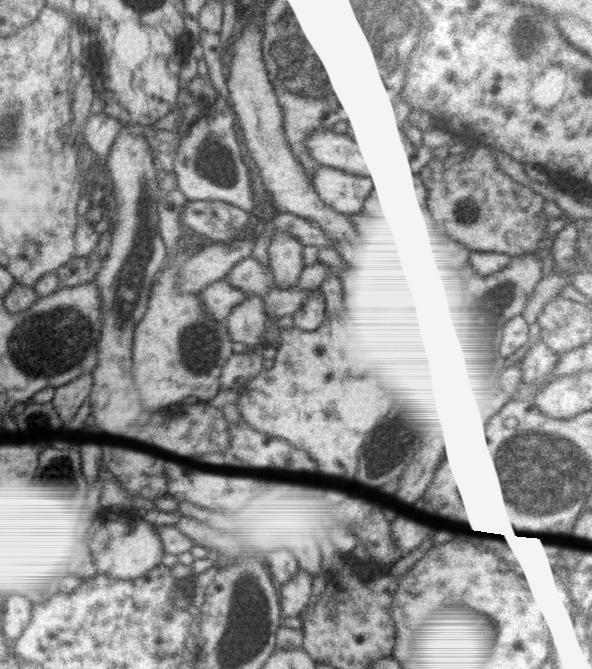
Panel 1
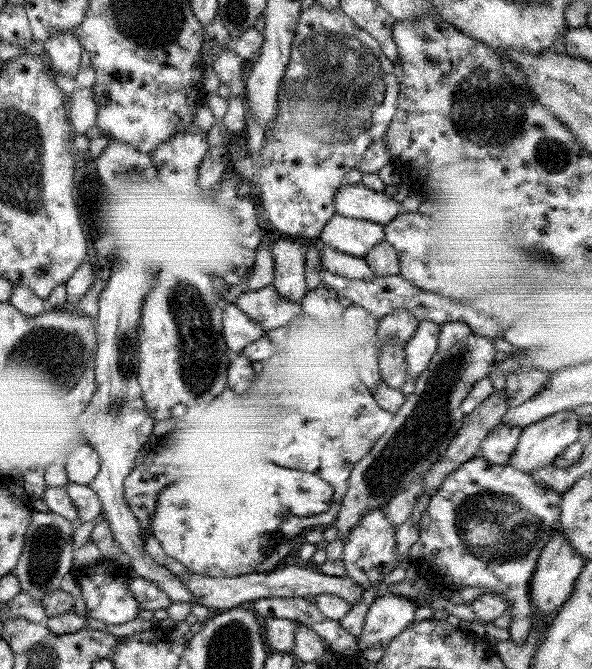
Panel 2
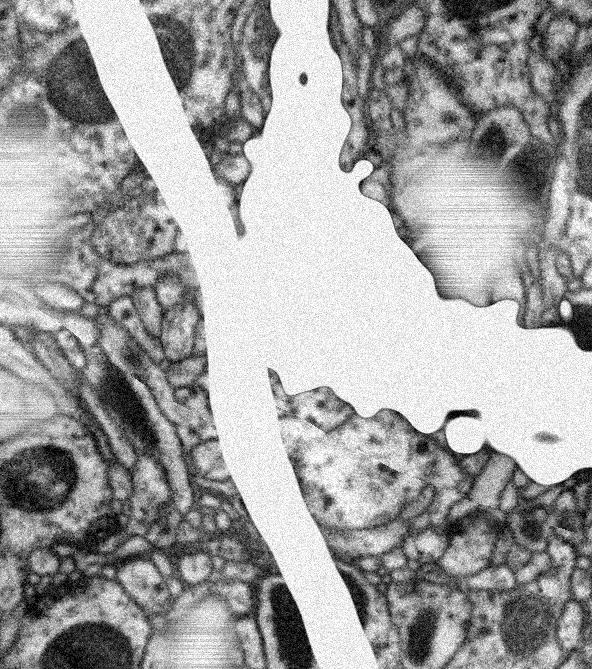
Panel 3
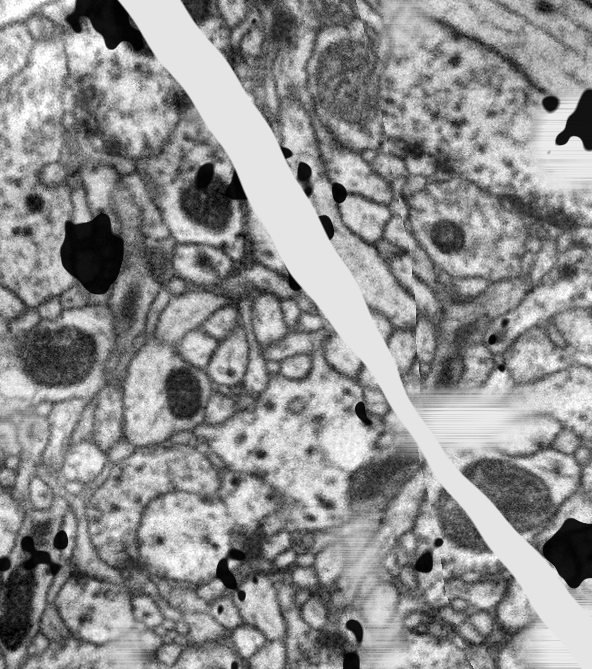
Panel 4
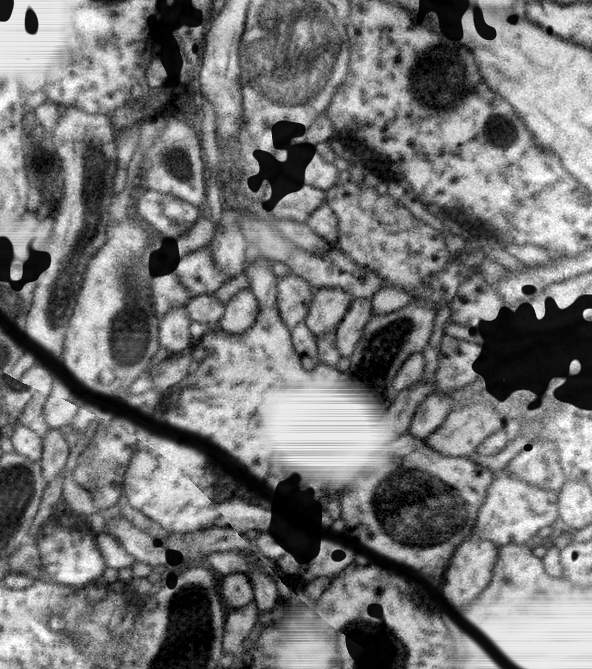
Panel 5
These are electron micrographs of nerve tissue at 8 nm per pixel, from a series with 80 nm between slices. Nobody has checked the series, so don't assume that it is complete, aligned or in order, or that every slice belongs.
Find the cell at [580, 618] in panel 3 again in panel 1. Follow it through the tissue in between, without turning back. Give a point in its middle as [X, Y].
[17, 613]

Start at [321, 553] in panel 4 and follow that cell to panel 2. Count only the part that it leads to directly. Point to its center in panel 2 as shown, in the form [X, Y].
[369, 553]

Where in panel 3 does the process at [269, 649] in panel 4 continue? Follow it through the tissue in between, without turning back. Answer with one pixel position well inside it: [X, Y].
[249, 640]

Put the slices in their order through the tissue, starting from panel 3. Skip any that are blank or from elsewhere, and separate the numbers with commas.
3, 2, 5, 1, 4

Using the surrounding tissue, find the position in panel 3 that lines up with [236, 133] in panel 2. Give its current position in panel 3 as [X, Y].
[381, 104]

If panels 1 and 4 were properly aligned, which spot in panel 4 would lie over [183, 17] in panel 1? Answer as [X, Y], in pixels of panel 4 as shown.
[230, 34]

